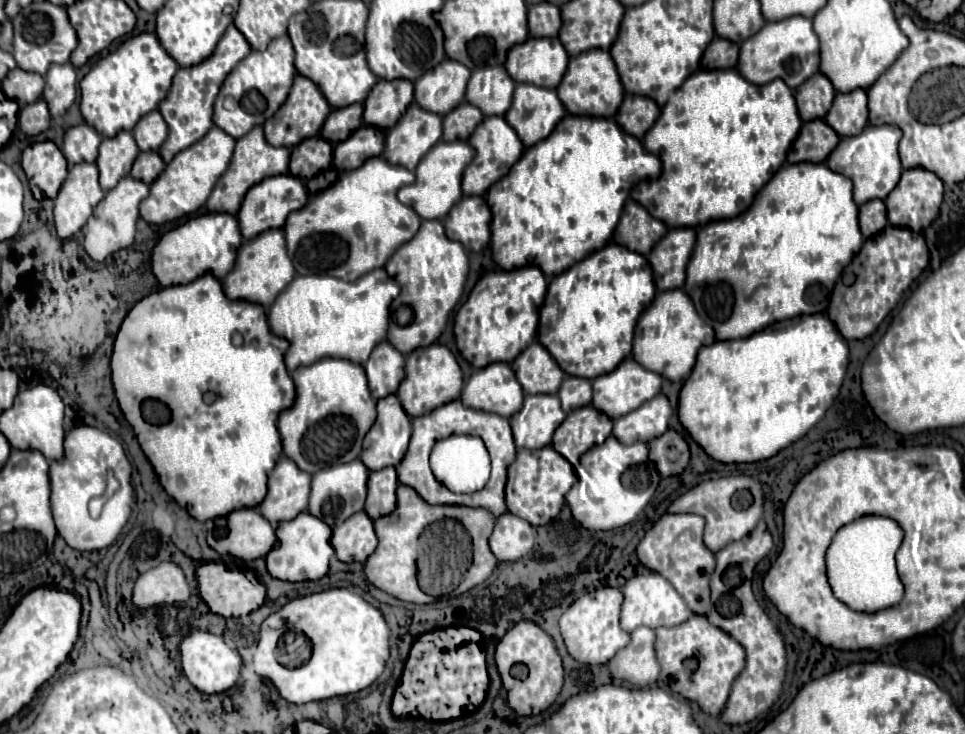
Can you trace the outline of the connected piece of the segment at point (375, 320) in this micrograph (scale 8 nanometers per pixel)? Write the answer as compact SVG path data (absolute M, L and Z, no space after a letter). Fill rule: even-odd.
M374 269L350 283L330 275L296 275L268 311L272 333L290 343L288 371L322 357L344 357L360 365L368 361L372 349L386 339L390 303L398 293L400 287L384 269Z

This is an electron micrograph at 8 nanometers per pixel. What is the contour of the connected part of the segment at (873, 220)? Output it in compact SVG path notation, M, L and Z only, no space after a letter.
M880 199L868 201L860 207L860 229L866 239L880 233L886 225L888 225L888 217L886 217L884 201Z

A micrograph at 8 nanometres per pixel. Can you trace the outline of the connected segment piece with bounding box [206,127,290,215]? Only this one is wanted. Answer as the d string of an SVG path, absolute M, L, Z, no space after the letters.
M256 127L250 133L246 133L244 137L240 137L236 141L234 157L232 157L226 173L220 177L220 181L216 183L212 195L208 197L208 203L206 203L208 211L210 213L230 213L230 215L236 215L240 205L242 205L242 199L244 199L246 191L252 185L260 183L264 177L288 173L288 157L290 157L290 149L288 147L272 147L264 139L262 127Z

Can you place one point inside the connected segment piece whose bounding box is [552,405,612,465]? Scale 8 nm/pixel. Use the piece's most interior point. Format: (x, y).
(584, 428)

